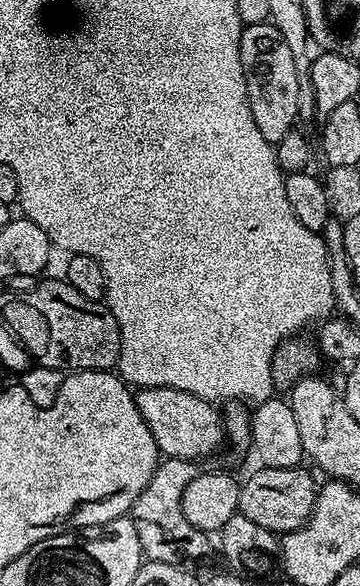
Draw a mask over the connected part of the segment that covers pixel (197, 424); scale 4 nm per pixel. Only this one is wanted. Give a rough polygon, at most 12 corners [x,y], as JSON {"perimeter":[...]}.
{"perimeter":[[137,388],[164,457],[199,462],[225,444],[213,402]]}

